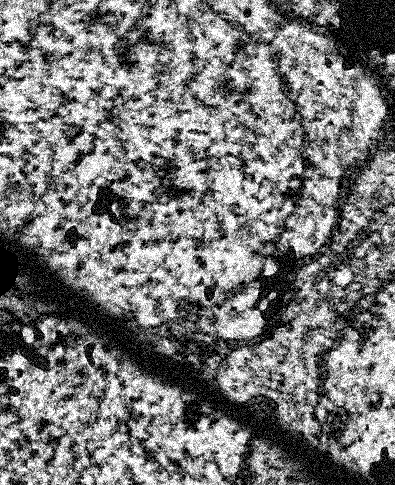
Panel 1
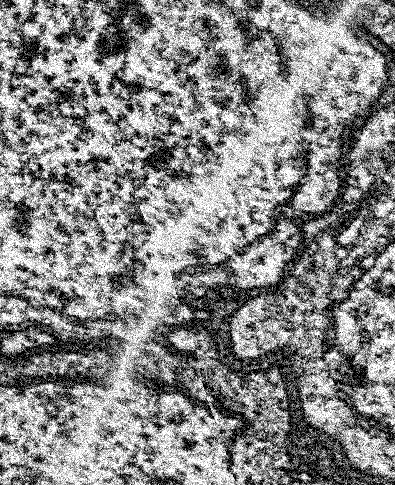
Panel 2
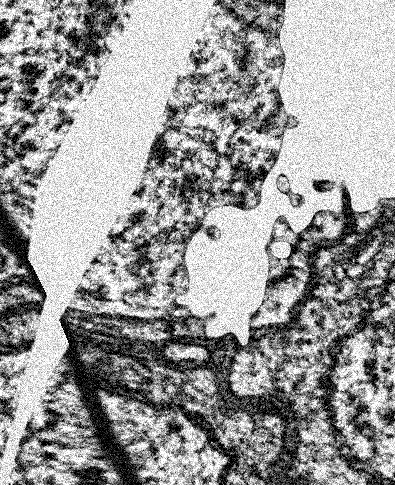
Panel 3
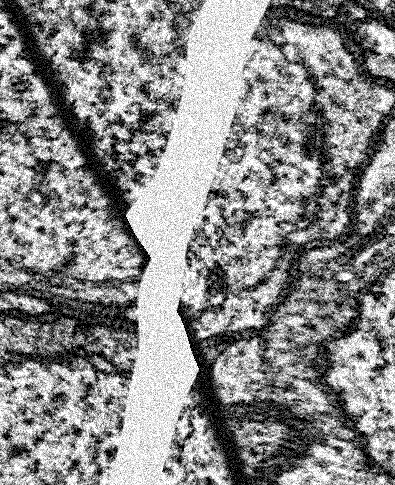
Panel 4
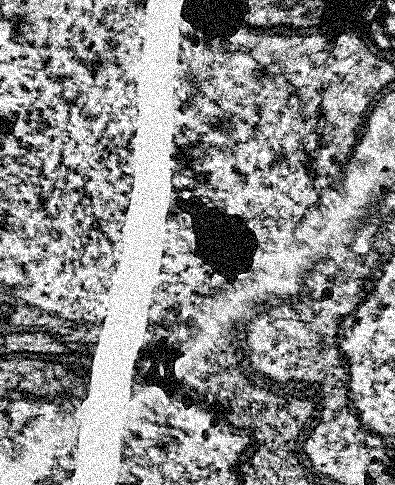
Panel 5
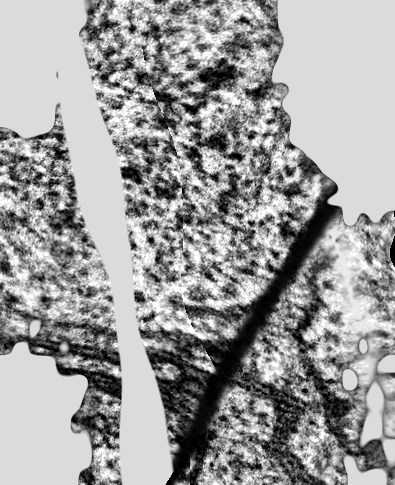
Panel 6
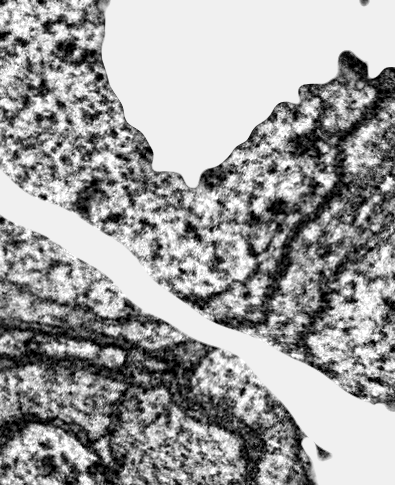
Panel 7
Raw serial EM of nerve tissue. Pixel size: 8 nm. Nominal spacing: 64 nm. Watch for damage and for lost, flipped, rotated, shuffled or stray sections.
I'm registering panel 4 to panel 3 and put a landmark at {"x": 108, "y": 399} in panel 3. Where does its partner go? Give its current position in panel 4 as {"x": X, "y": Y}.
{"x": 96, "y": 366}

